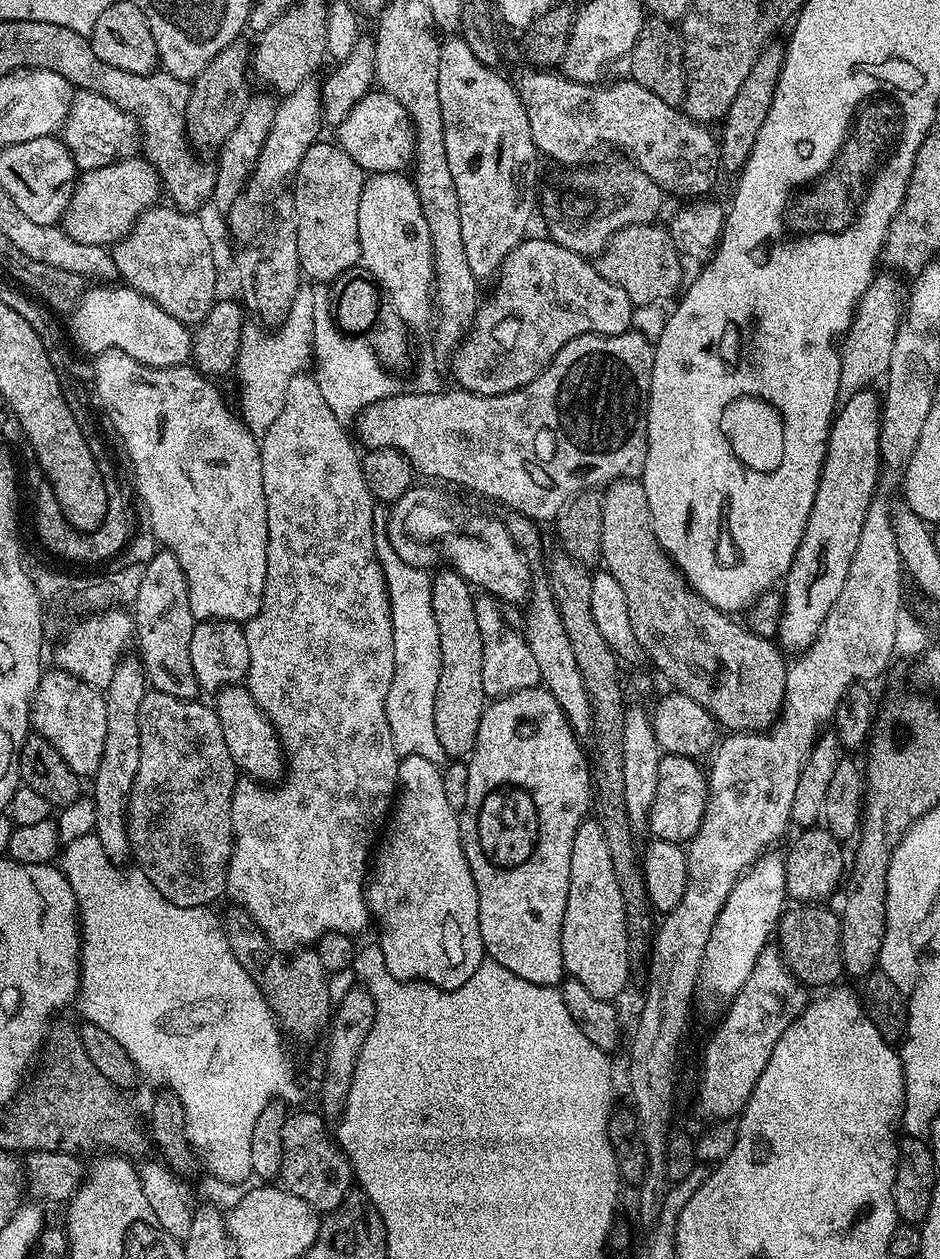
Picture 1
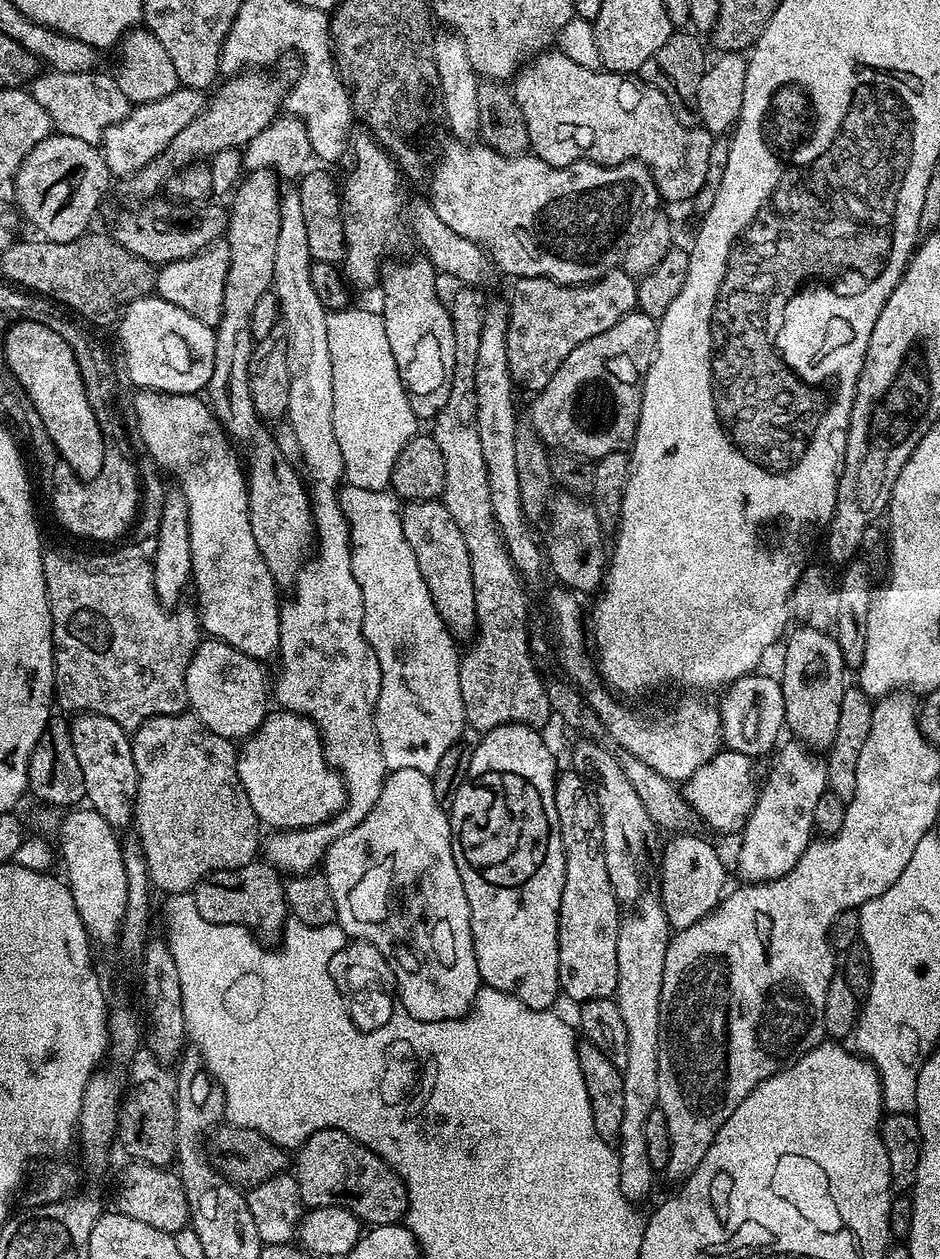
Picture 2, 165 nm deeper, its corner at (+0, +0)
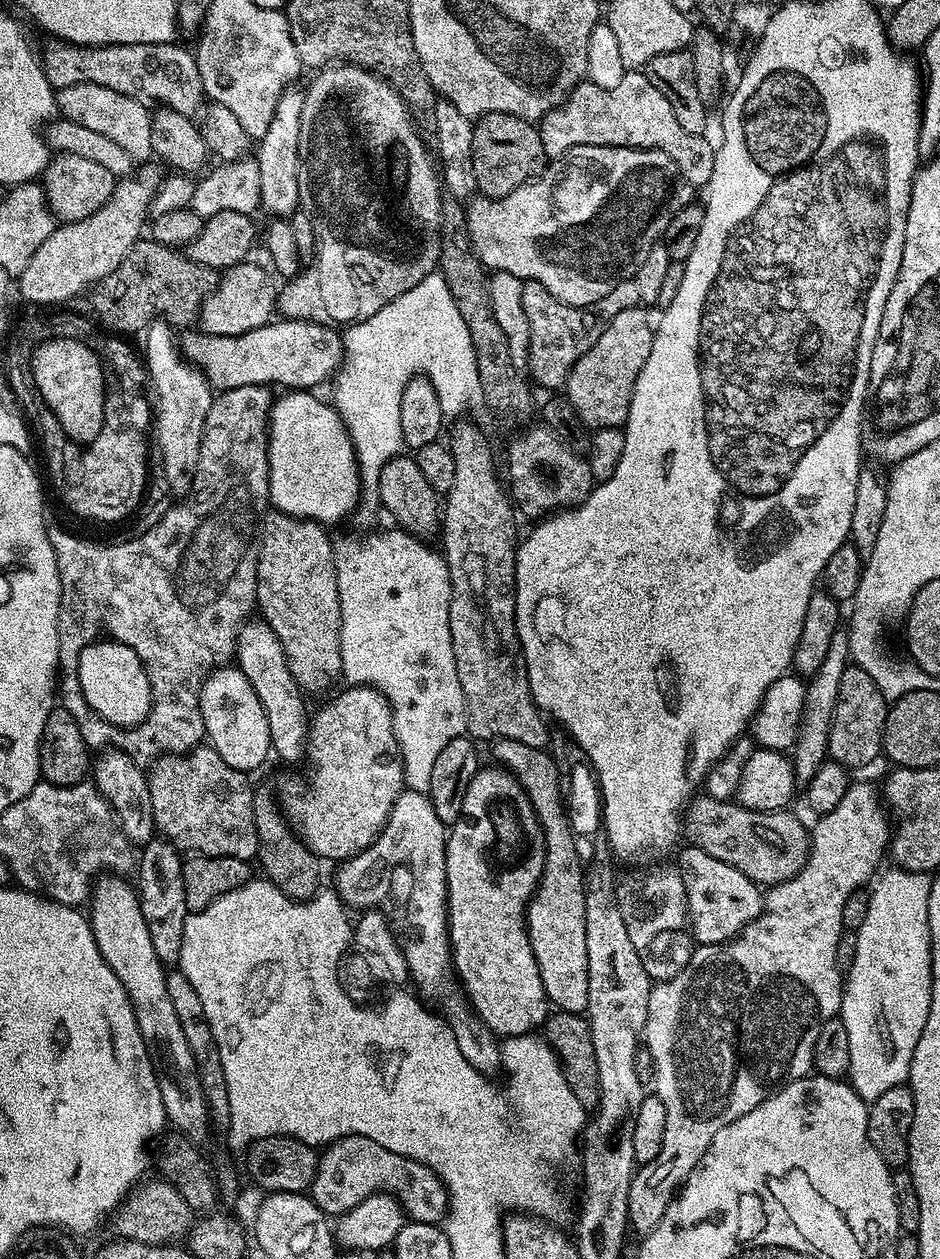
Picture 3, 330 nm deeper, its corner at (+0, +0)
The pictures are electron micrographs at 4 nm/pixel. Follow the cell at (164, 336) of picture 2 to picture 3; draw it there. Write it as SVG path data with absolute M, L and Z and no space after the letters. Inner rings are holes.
M283 318L273 319L271 323L262 325L258 329L250 330L248 333L238 334L236 337L218 337L208 336L200 330L188 330L182 336L182 351L191 360L197 368L203 371L204 377L208 379L208 383L216 390L227 390L230 388L241 388L242 386L258 386L259 384L265 386L277 386L281 384L284 390L316 390L319 384L324 384L333 379L339 373L344 362L344 337L335 327L327 324L315 324L309 320L286 320Z

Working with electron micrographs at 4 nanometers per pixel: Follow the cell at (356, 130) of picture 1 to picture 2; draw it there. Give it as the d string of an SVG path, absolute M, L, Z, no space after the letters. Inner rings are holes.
M448 138L448 141L440 148L440 157L432 168L432 181L428 184L427 195L430 197L434 210L450 230L462 234L462 238L470 238L470 242L480 245L485 253L511 278L529 276L530 278L546 278L559 284L595 284L608 272L617 271L621 267L626 253L635 245L636 235L643 230L649 220L657 215L658 206L662 201L660 191L654 182L652 172L646 165L637 160L628 160L625 164L593 164L590 160L575 160L570 166L555 168L546 162L542 162L534 154L522 156L503 156L500 152L488 147L483 142L476 142L469 146L463 140Z

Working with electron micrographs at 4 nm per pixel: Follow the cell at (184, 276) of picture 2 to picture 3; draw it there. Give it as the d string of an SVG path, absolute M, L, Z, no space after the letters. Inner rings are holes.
M245 260L231 268L225 269L220 278L220 289L205 300L205 307L200 313L198 321L201 331L208 336L236 337L238 334L248 333L250 330L258 329L262 326L262 320L266 318L272 303L272 287L277 284L270 284L268 279L272 277L271 271L265 266L262 267L253 260Z

